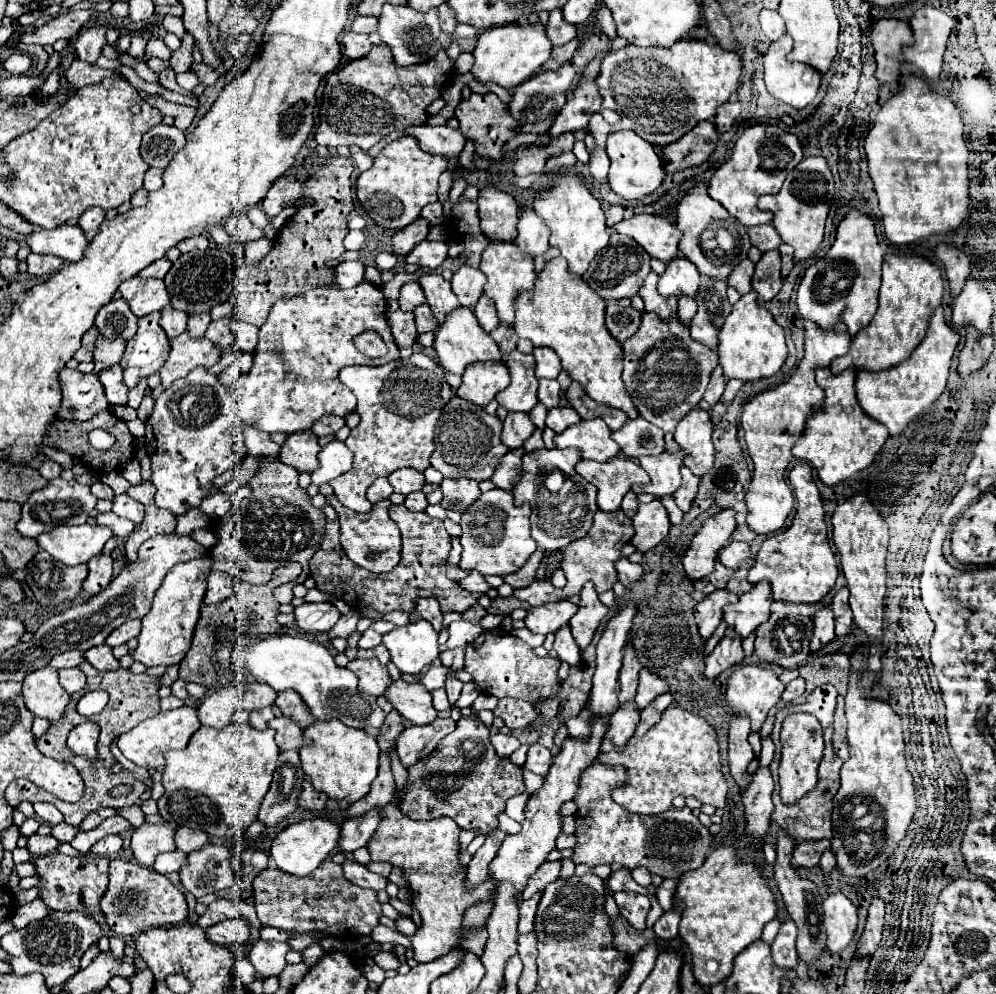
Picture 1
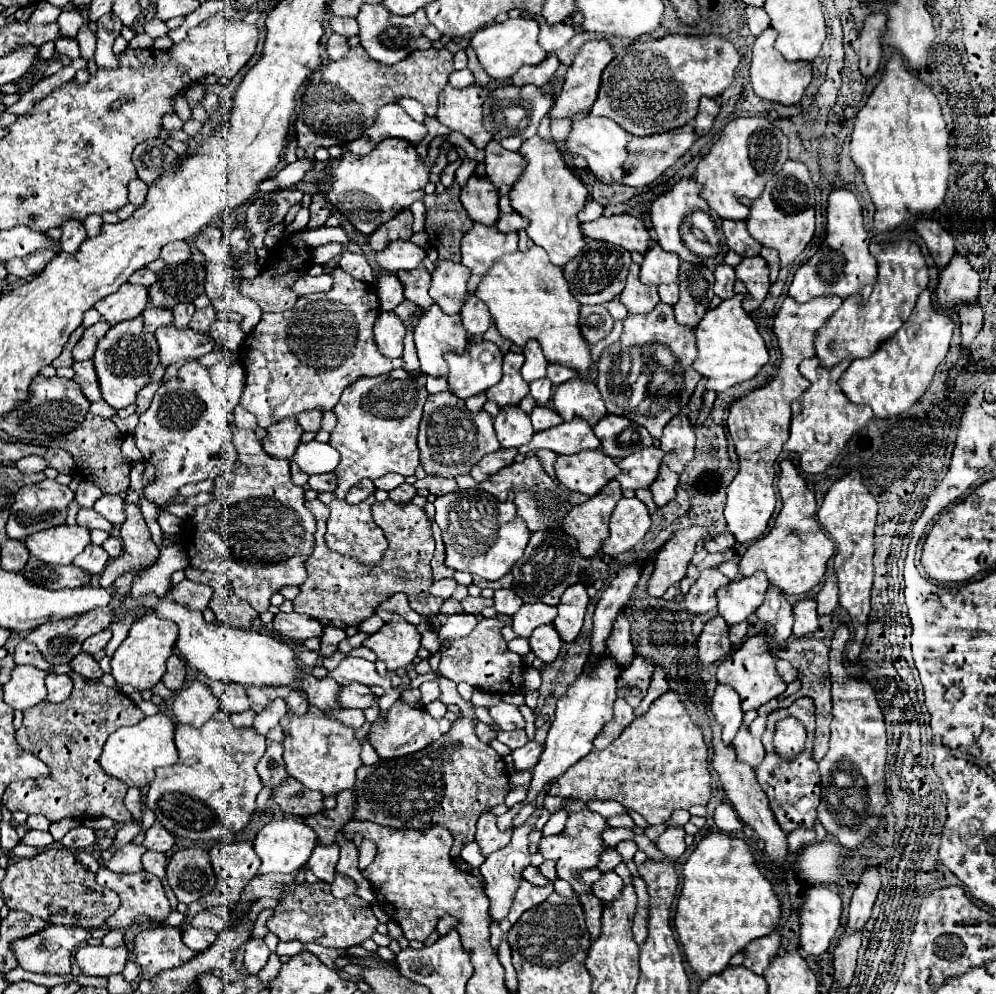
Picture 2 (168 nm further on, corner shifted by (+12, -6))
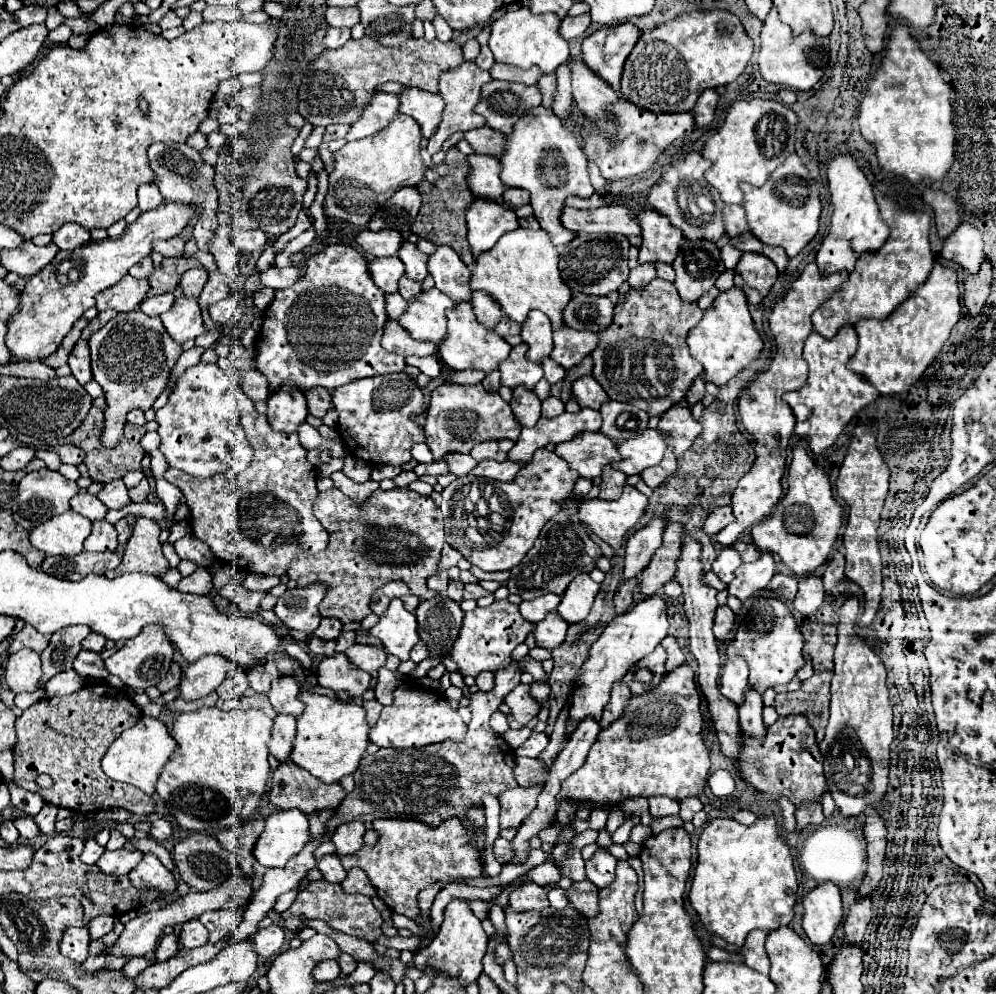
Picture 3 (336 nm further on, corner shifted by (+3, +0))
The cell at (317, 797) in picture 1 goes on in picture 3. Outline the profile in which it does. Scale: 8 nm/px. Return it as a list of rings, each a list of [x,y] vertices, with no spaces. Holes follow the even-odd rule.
[[[291,760],[279,764],[273,772],[269,800],[281,810],[297,808],[303,814],[311,814],[323,808],[337,808],[343,798],[345,790],[341,784],[325,784]]]

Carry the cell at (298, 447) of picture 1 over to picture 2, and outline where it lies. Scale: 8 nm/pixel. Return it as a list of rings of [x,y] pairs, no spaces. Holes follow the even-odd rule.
[[[280,420],[278,424],[272,424],[266,428],[266,438],[262,440],[264,450],[274,458],[286,458],[290,460],[296,446],[300,444],[302,428],[298,428],[298,420]]]

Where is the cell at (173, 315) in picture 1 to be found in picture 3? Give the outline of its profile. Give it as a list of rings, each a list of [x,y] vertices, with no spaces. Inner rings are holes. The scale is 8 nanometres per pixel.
[[[161,294],[161,296],[153,296],[141,302],[141,312],[145,312],[147,316],[161,316],[163,312],[167,312],[175,302],[175,294]]]

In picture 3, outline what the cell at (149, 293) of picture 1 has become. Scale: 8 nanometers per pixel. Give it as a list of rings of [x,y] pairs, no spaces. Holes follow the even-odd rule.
[[[125,276],[117,286],[111,286],[97,294],[97,310],[115,310],[115,312],[131,312],[141,306],[147,298],[149,282],[137,280],[133,276]]]

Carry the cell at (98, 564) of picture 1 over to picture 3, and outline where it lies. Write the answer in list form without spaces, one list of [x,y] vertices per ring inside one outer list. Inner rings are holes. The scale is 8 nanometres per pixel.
[[[107,520],[93,522],[93,530],[89,538],[85,540],[85,550],[87,552],[115,552],[115,548],[117,548],[115,528]]]

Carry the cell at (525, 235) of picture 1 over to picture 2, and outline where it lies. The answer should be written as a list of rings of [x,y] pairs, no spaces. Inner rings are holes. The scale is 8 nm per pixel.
[[[512,212],[512,214],[502,214],[498,218],[498,230],[500,232],[508,232],[508,230],[520,230],[520,228],[526,228],[528,226],[528,220],[524,216],[518,216],[518,212]]]

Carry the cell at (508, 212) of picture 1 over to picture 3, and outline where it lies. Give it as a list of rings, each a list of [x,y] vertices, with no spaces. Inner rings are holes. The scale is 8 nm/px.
[[[471,154],[469,164],[471,164],[471,172],[467,176],[467,184],[471,194],[481,200],[501,202],[501,196],[505,192],[505,186],[499,178],[501,162],[493,156]]]

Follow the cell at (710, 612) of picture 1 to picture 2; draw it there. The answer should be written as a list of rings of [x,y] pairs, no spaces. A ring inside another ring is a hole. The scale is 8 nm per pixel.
[[[718,568],[702,570],[700,578],[692,584],[690,592],[684,598],[686,608],[692,614],[702,614],[706,610],[716,608],[716,592],[718,592],[720,586],[724,586],[728,582],[730,582],[730,578],[724,576]]]

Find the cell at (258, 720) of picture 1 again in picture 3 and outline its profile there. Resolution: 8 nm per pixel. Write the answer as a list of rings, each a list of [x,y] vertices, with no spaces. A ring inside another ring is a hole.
[[[257,694],[257,696],[251,696],[251,698],[241,698],[241,710],[249,710],[249,708],[261,710],[261,712],[265,712],[269,718],[275,716],[275,710],[273,710],[273,706],[267,702],[267,696],[265,696],[265,694]]]

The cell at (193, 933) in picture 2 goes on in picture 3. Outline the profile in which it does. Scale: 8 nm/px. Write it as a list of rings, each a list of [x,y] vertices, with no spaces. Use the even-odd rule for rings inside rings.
[[[189,920],[181,926],[181,936],[179,936],[181,946],[199,948],[199,946],[205,946],[207,940],[209,940],[207,928],[199,920]]]

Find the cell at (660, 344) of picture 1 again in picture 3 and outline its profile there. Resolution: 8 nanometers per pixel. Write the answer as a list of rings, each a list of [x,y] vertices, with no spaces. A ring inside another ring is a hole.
[[[655,278],[655,282],[651,282],[649,286],[643,286],[639,290],[629,290],[623,302],[617,302],[615,308],[615,322],[613,326],[609,326],[603,334],[601,340],[597,344],[597,348],[593,350],[593,376],[595,380],[603,386],[603,390],[609,394],[611,400],[615,402],[627,402],[633,404],[641,410],[645,410],[649,416],[661,416],[665,414],[671,406],[677,406],[687,390],[691,388],[691,382],[703,374],[703,366],[699,362],[695,362],[695,358],[691,358],[689,354],[689,346],[687,346],[687,334],[693,326],[699,324],[699,320],[703,318],[703,310],[697,304],[687,304],[679,298],[673,282]],[[647,356],[655,356],[655,364],[659,366],[659,380],[665,384],[667,394],[655,394],[653,384],[645,372],[645,362]]]

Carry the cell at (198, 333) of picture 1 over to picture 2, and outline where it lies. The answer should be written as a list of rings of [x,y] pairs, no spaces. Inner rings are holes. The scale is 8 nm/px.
[[[182,302],[182,304],[176,304],[174,308],[172,308],[172,312],[174,312],[174,326],[178,326],[178,328],[186,328],[188,326],[188,322],[190,322],[190,316],[194,314],[194,304],[192,302]]]

